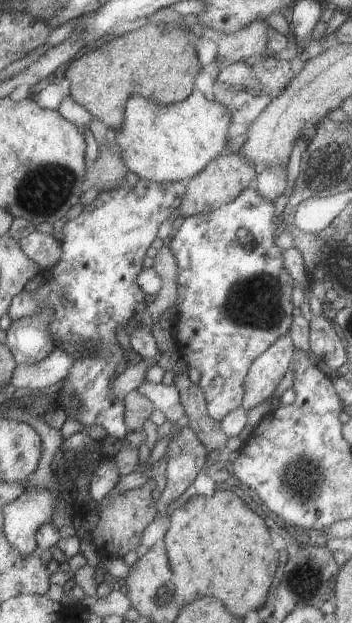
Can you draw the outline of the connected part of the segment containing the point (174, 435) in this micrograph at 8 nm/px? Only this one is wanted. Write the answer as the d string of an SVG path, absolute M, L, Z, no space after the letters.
M165 421L159 427L159 432L168 440L167 455L169 456L169 465L167 480L162 484L162 495L158 500L158 510L160 513L169 512L170 505L176 499L179 499L193 483L197 481L201 470L207 467L208 447L200 440L194 428L188 427L185 421L171 422Z

